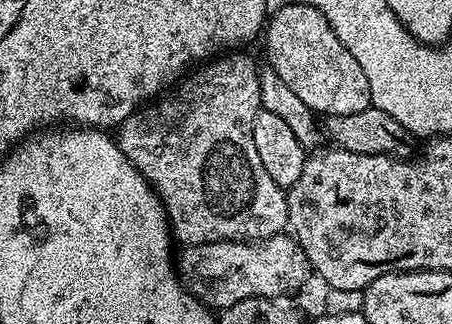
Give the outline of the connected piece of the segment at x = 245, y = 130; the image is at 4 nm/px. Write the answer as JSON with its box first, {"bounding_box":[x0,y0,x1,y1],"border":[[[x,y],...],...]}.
{"bounding_box":[118,53,288,245],"border":[[[224,53],[197,66],[167,93],[137,107],[136,112],[126,117],[118,128],[122,153],[144,174],[160,196],[173,240],[180,245],[213,243],[223,239],[269,239],[281,234],[288,225],[285,188],[274,185],[270,173],[266,173],[262,166],[258,149],[254,149],[254,117],[262,109],[260,71],[250,56],[236,54],[240,53]]]}

